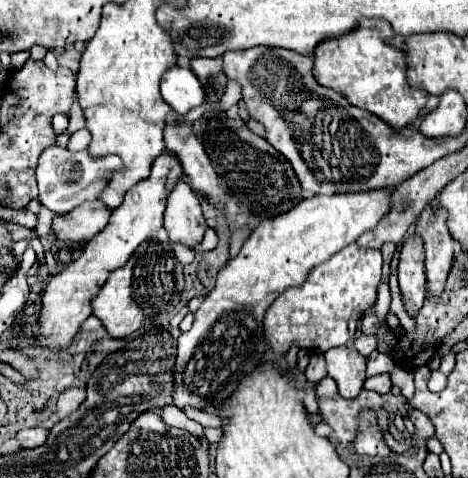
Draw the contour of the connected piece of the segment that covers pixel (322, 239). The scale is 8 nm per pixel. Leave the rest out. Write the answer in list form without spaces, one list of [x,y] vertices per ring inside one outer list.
[[[366,191],[366,193],[346,193],[346,195],[314,195],[300,201],[294,209],[284,215],[264,219],[252,235],[244,241],[240,253],[230,259],[218,273],[216,287],[206,295],[200,309],[194,313],[194,325],[190,331],[178,337],[178,353],[174,363],[174,389],[172,401],[178,409],[194,407],[208,413],[218,413],[224,403],[238,389],[240,379],[250,375],[256,367],[264,365],[266,359],[266,339],[262,331],[262,319],[268,305],[288,287],[304,283],[312,267],[328,261],[342,247],[352,245],[362,233],[376,227],[376,223],[390,209],[390,191]]]

